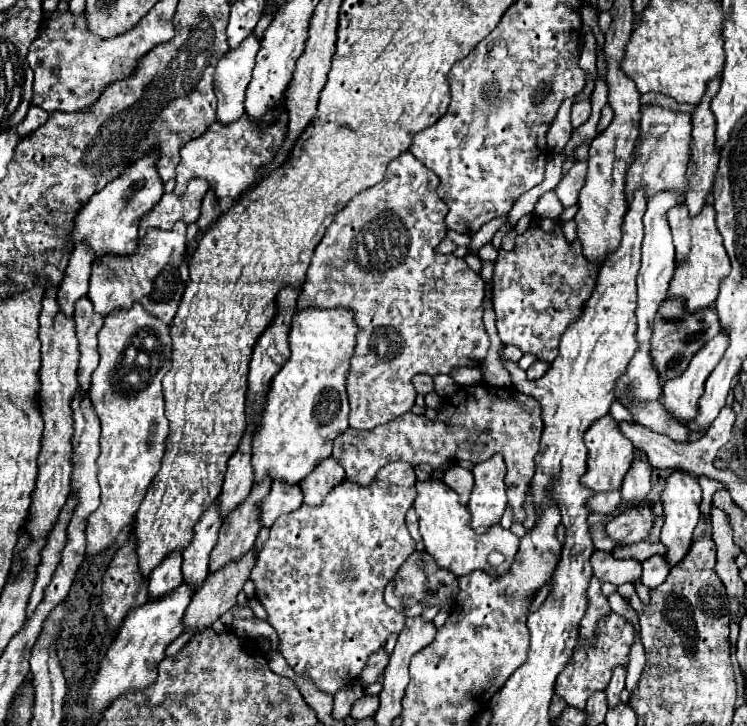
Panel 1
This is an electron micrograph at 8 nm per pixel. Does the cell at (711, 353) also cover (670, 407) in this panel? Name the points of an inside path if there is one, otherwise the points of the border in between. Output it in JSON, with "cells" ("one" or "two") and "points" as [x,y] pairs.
{"cells":"one","points":[[685,387],[673,405]]}

